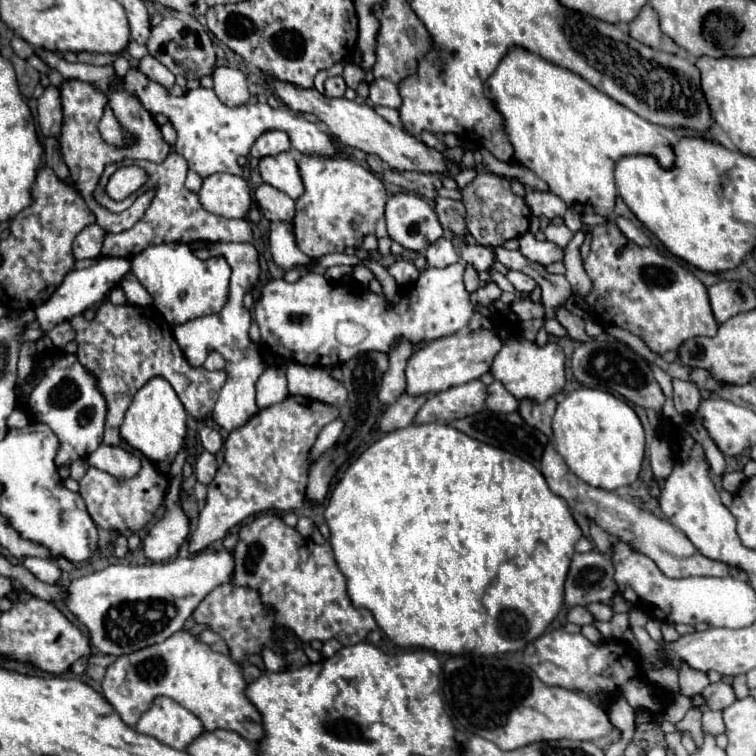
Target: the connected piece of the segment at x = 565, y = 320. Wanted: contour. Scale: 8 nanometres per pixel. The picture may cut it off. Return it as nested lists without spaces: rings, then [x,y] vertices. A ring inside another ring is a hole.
[[[559,307],[557,309],[557,321],[569,331],[569,337],[571,339],[575,339],[575,341],[587,341],[587,339],[591,339],[587,333],[585,333],[585,319],[583,317],[579,317],[579,315],[575,315],[575,313],[571,313],[571,311],[567,311],[565,307]]]

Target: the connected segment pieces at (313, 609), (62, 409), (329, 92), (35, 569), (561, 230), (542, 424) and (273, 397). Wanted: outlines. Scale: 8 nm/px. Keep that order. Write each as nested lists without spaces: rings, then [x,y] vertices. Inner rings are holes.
[[[261,515],[253,523],[241,527],[233,555],[233,583],[257,589],[265,605],[275,609],[277,625],[293,631],[303,643],[313,639],[337,639],[343,645],[351,645],[365,641],[367,635],[377,629],[371,611],[351,605],[347,581],[335,563],[331,545],[317,545],[301,537],[297,529],[285,525],[279,517]]]
[[[59,355],[51,367],[41,371],[41,379],[27,401],[29,413],[35,421],[41,421],[53,429],[59,437],[59,453],[55,457],[57,465],[69,465],[77,459],[85,459],[91,455],[103,441],[103,425],[107,405],[103,395],[95,385],[95,377],[77,361],[75,355]]]
[[[329,77],[327,81],[325,81],[325,95],[327,97],[343,97],[343,93],[345,93],[345,81],[343,81],[343,77]]]
[[[25,557],[23,561],[23,567],[27,567],[39,581],[43,583],[57,583],[59,575],[61,575],[61,569],[57,567],[55,561],[51,559],[39,559],[39,557]]]
[[[549,225],[545,229],[545,239],[551,241],[551,243],[555,243],[561,249],[567,247],[567,243],[571,241],[571,237],[573,237],[573,233],[565,225]]]
[[[523,399],[521,405],[519,405],[519,413],[523,415],[523,419],[525,419],[527,425],[543,431],[551,439],[553,437],[553,433],[551,433],[551,419],[555,415],[555,405],[557,405],[555,399],[547,399],[541,405]]]
[[[267,367],[263,375],[259,377],[257,385],[257,407],[269,407],[275,403],[281,403],[289,391],[287,391],[287,377],[283,375],[281,367]]]

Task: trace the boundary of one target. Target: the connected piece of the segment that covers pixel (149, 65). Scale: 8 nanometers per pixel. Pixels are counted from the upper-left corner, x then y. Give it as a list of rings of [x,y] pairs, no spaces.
[[[147,55],[139,61],[139,71],[143,71],[143,75],[147,75],[151,81],[163,85],[165,89],[171,89],[175,83],[175,75],[151,55]]]

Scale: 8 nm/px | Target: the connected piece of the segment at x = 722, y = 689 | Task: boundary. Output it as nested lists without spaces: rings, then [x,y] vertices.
[[[723,681],[707,685],[699,695],[705,699],[701,711],[719,711],[719,709],[729,707],[735,701],[733,687],[729,683],[723,683]]]

